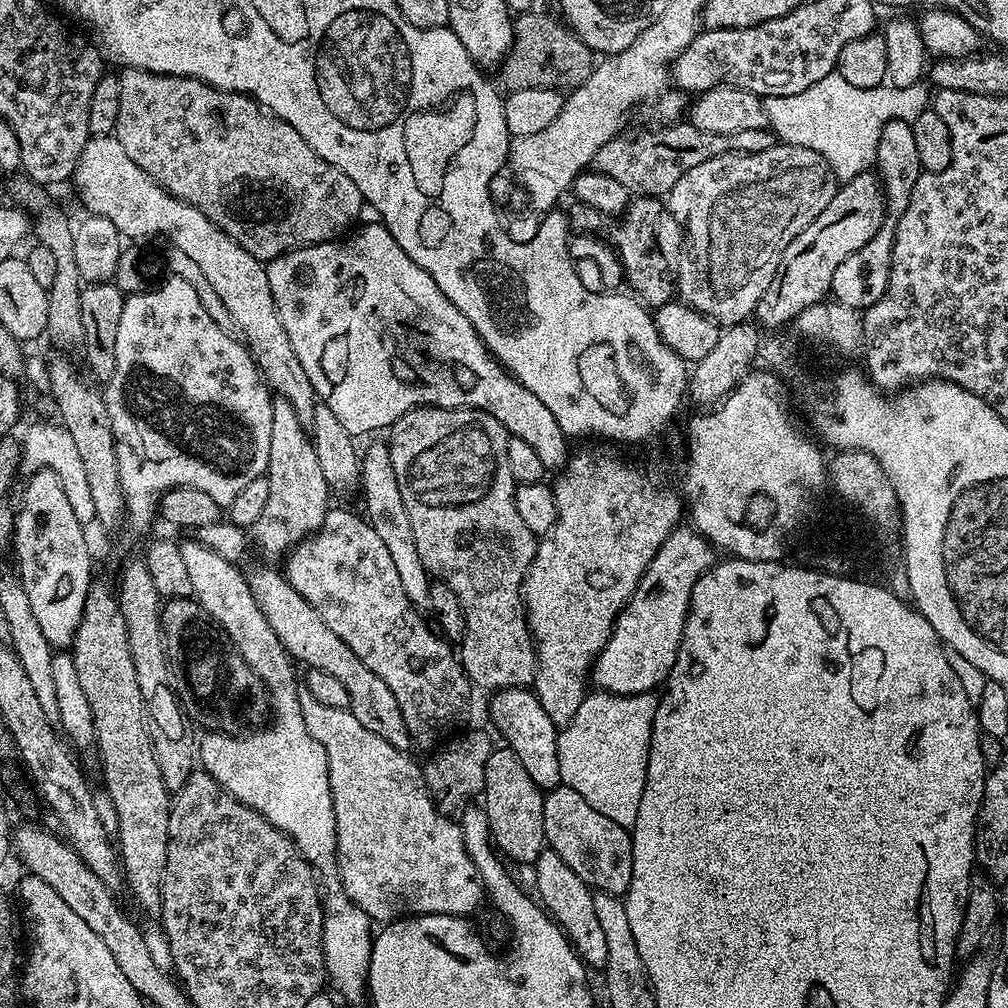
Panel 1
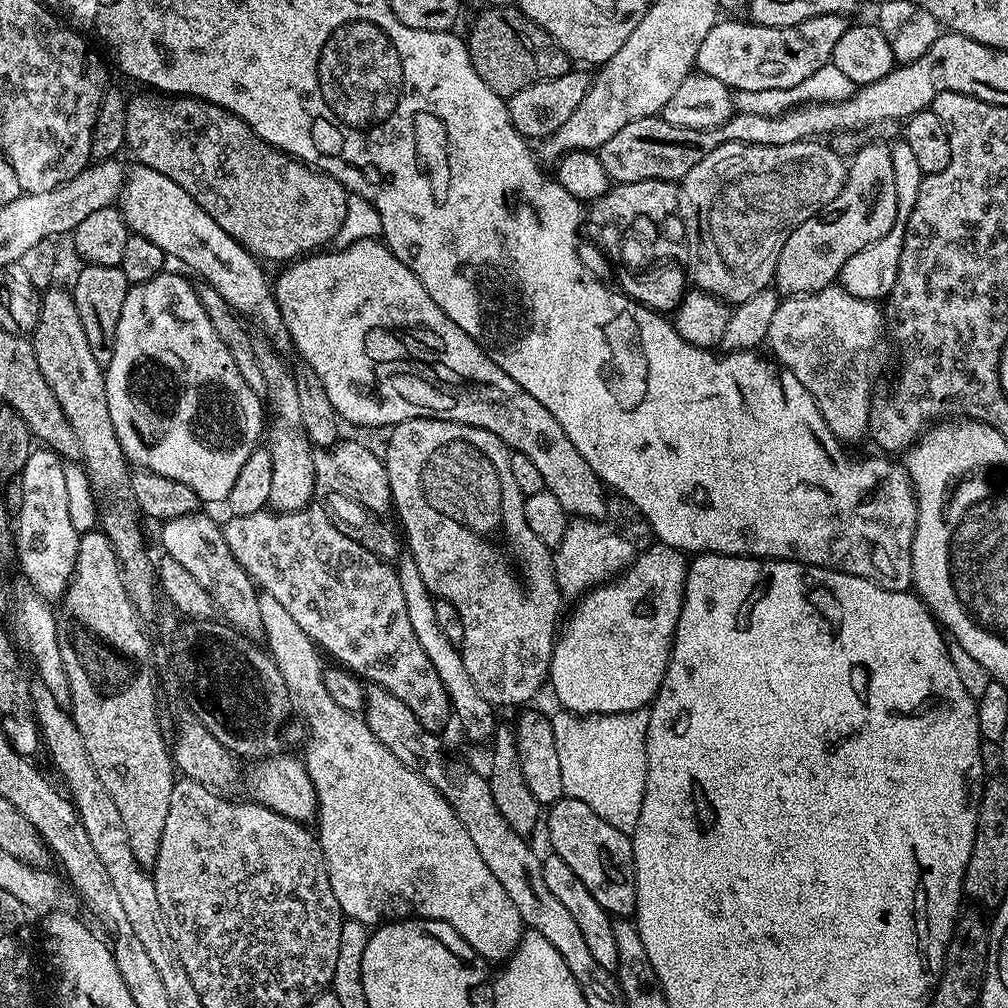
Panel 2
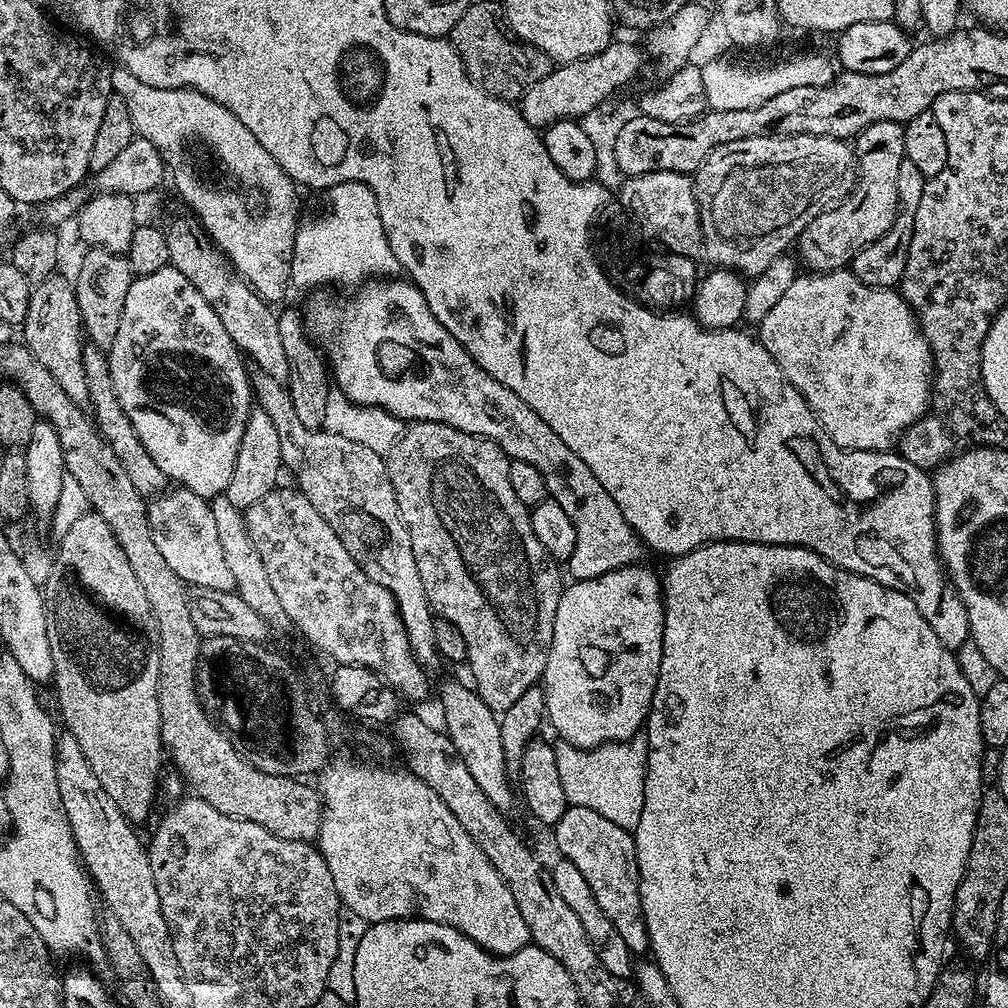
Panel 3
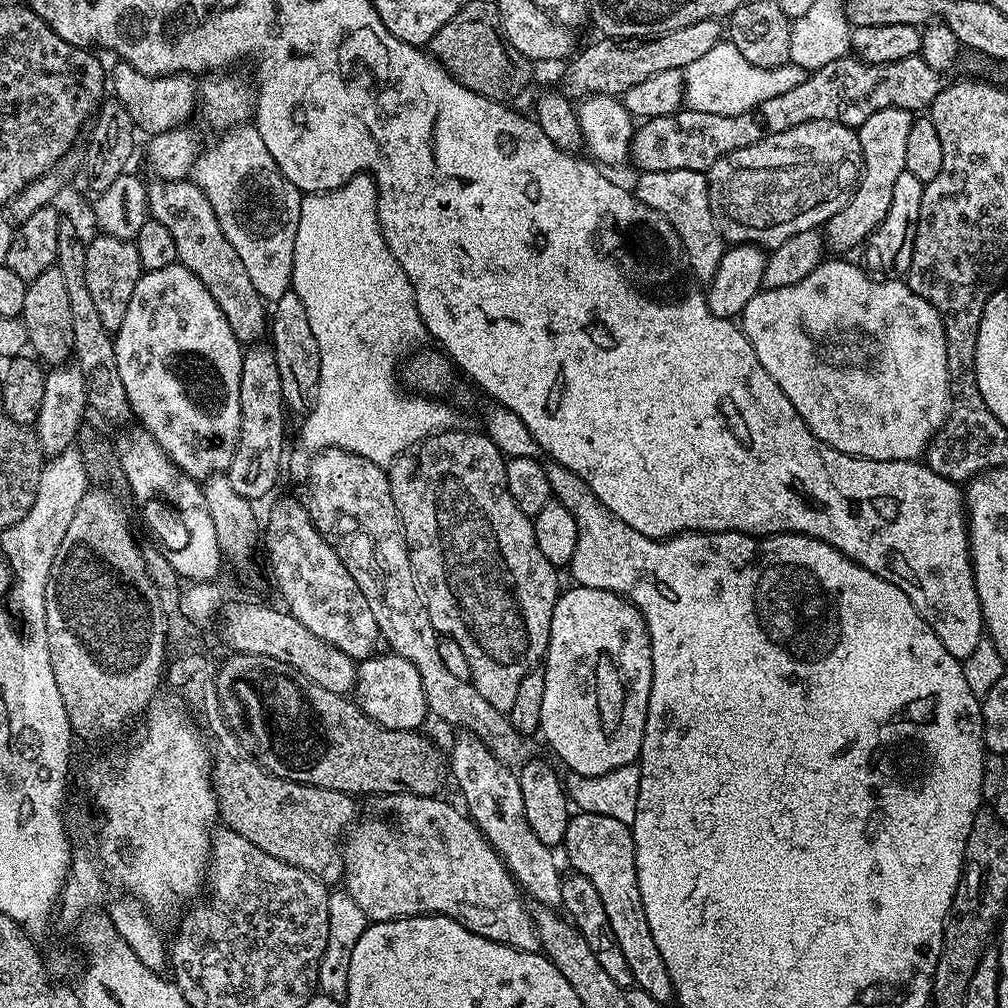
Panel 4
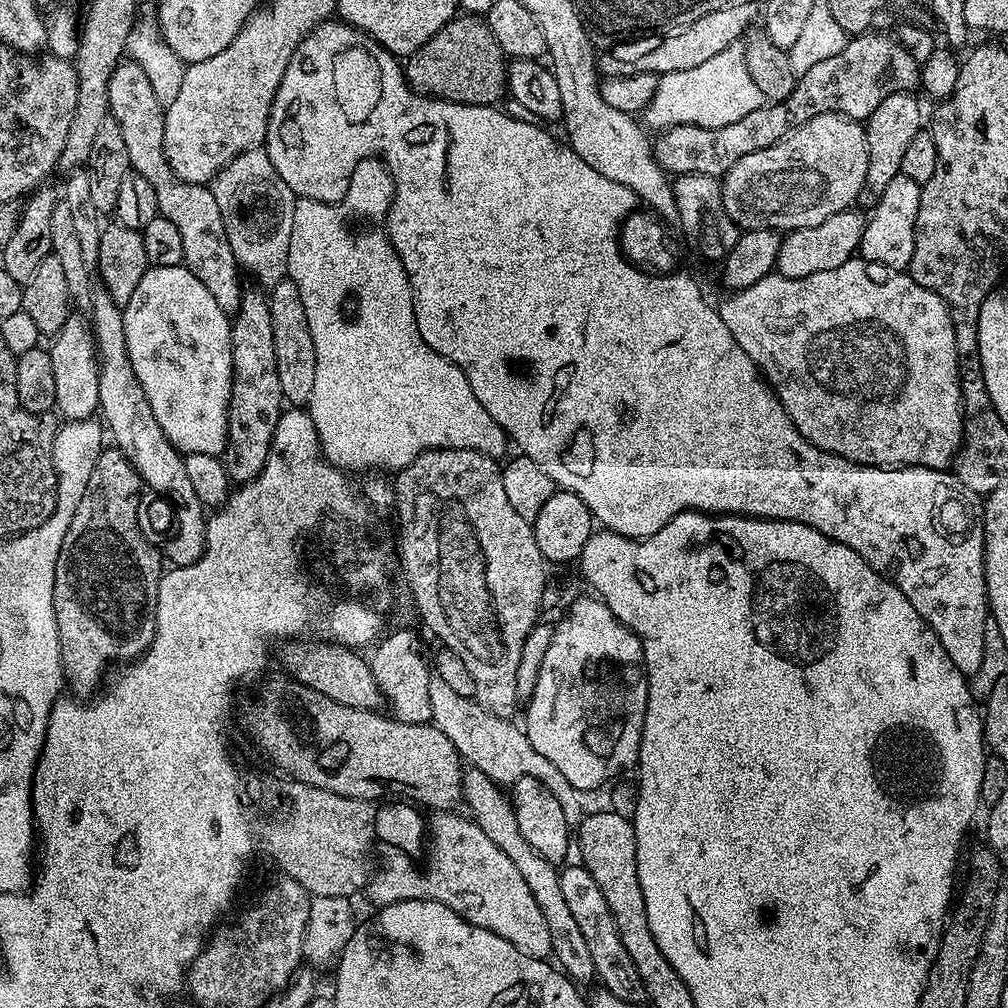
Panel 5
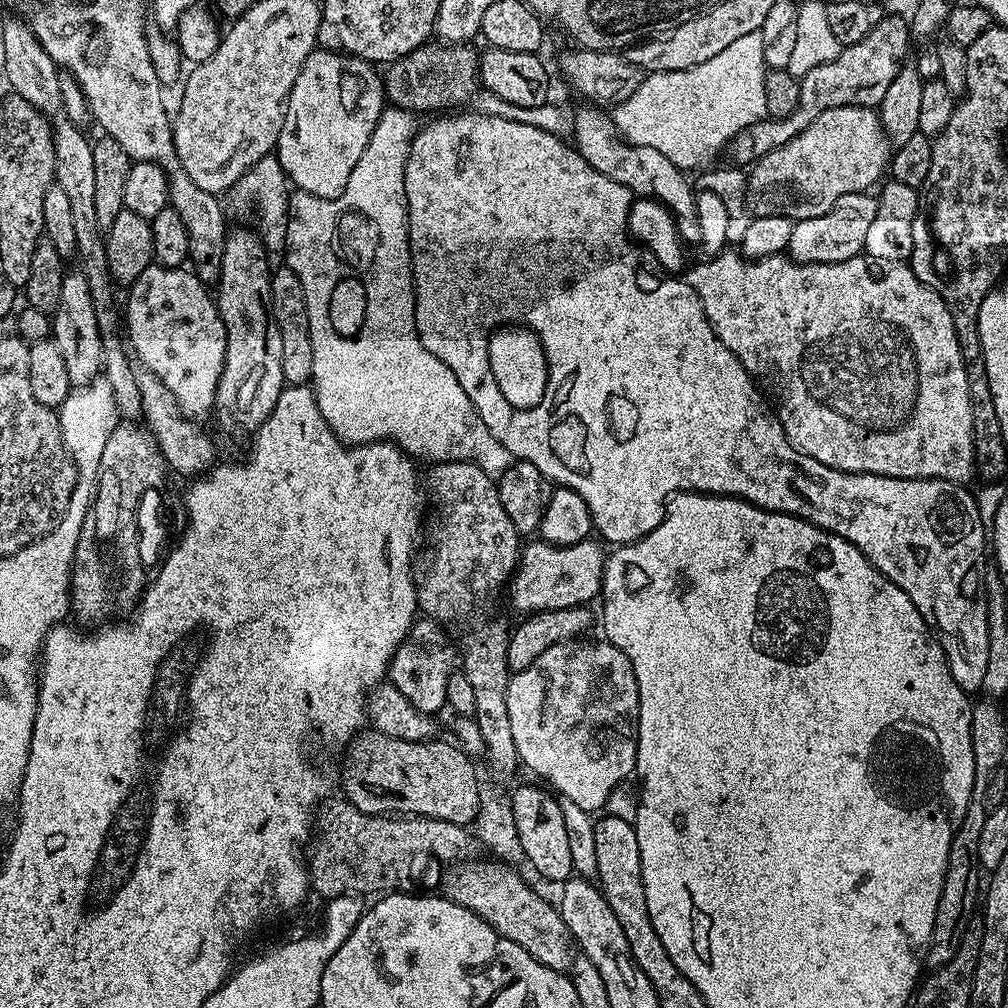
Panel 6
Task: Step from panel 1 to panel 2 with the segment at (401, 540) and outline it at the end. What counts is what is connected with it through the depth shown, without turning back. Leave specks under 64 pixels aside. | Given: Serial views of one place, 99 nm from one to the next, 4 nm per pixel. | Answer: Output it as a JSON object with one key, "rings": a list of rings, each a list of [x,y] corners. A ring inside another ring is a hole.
{"rings":[[[404,554],[399,557],[398,571],[400,573],[400,585],[402,586],[402,598],[406,598],[406,615],[410,618],[410,626],[414,629],[414,638],[418,638],[418,646],[426,650],[426,658],[434,665],[434,670],[438,670],[438,678],[442,678],[442,686],[446,686],[446,694],[452,703],[452,716],[460,719],[460,728],[473,740],[480,744],[491,741],[497,727],[497,709],[482,694],[478,694],[478,686],[466,674],[464,660],[460,657],[459,647],[451,644],[442,634],[438,626],[438,617],[434,615],[436,600],[429,592],[426,582],[422,582],[422,574],[418,574],[418,566],[414,566],[411,556]]]}

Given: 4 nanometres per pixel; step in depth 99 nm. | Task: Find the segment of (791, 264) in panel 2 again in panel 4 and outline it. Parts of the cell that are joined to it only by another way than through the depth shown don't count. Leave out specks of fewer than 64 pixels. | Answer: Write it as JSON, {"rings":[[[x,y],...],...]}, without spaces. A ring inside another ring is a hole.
{"rings":[[[887,108],[878,110],[878,114],[870,114],[870,118],[860,124],[860,183],[857,184],[848,205],[831,216],[822,228],[827,247],[836,251],[833,253],[848,254],[851,248],[859,249],[871,232],[880,225],[882,218],[886,218],[886,210],[890,210],[894,181],[898,179],[898,174],[905,172],[906,138],[910,134],[913,119],[911,112],[901,108]]]}

